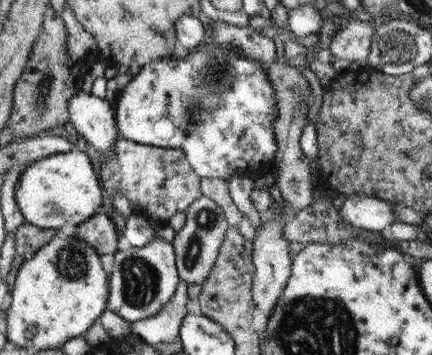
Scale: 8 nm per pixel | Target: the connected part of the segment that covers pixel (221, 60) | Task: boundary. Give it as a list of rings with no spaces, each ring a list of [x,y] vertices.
[[[212,31],[208,32],[207,35],[209,35],[209,38],[206,38],[196,49],[186,51],[181,56],[174,53],[170,57],[164,57],[159,61],[148,63],[139,70],[139,73],[133,76],[131,82],[117,94],[114,100],[113,108],[115,109],[115,120],[117,120],[117,132],[119,132],[120,138],[125,138],[141,145],[161,147],[165,145],[165,148],[181,149],[191,164],[191,169],[197,174],[201,174],[201,177],[219,177],[229,181],[233,174],[247,174],[251,179],[255,180],[257,177],[267,175],[267,173],[271,174],[275,166],[277,147],[279,147],[276,142],[276,131],[273,130],[273,123],[279,117],[279,109],[277,109],[277,102],[275,102],[276,91],[273,90],[270,79],[268,79],[268,71],[262,69],[261,61],[248,59],[244,53],[240,53],[240,49],[228,47],[228,45],[222,47],[218,43],[212,43]]]

